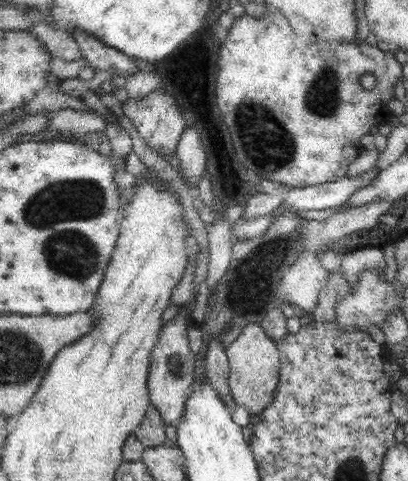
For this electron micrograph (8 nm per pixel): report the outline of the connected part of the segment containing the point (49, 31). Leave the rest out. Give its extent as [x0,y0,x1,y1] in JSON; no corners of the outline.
[32,21,82,60]

